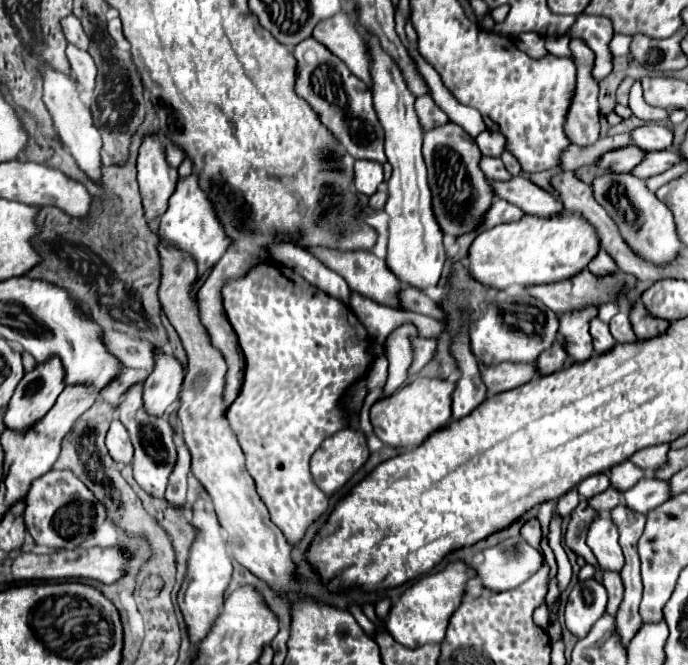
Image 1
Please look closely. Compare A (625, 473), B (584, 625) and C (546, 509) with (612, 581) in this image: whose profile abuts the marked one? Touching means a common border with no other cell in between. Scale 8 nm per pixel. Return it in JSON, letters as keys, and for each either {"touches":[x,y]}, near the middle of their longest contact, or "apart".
{"A":"apart","B":{"touches":[606,595]},"C":"apart"}

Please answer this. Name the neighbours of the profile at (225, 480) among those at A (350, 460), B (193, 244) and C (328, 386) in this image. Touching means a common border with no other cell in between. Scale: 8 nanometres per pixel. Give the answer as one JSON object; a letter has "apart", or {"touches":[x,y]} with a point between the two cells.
{"A":"apart","B":{"touches":[183,251]},"C":{"touches":[253,479]}}

